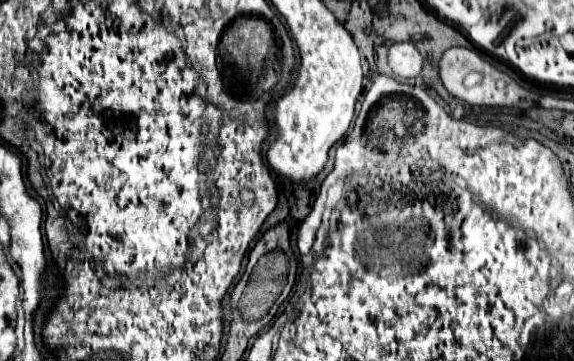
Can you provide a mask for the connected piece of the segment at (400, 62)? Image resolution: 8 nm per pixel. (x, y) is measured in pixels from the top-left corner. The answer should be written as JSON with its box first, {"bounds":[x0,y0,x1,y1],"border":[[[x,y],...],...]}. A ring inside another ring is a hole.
{"bounds":[388,41,422,78],"border":[[[410,41],[394,43],[388,50],[388,66],[400,78],[416,78],[422,70],[422,56]]]}

